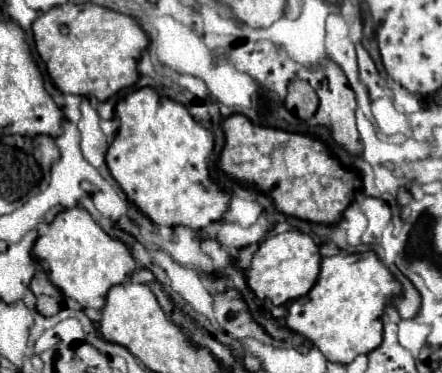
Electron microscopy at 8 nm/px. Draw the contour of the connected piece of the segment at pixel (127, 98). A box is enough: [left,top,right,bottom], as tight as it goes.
[106,87,230,229]

